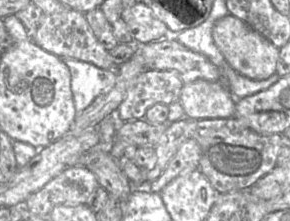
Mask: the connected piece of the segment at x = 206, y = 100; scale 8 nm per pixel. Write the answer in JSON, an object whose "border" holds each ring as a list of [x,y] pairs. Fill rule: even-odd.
{"border":[[[197,79],[184,84],[178,101],[186,117],[224,119],[235,116],[236,98],[223,82]]]}

